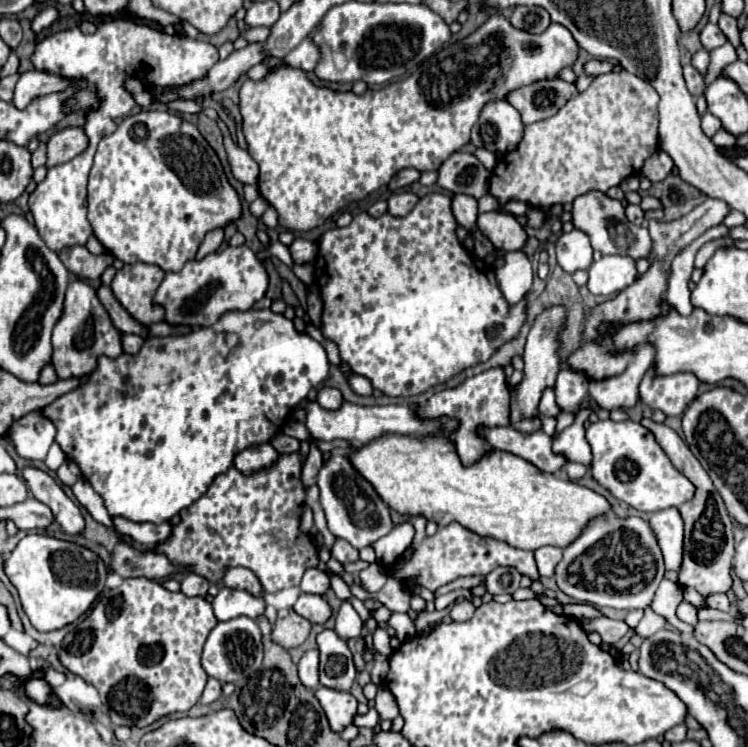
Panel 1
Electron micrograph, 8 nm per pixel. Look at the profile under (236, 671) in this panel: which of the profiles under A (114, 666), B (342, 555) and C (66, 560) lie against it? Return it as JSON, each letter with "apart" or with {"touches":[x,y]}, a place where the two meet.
{"A":{"touches":[202,649]},"B":"apart","C":"apart"}

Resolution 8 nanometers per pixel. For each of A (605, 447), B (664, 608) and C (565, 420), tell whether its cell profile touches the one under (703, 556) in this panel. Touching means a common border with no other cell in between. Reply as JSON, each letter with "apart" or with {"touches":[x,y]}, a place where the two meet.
{"A":{"touches":[671,463]},"B":{"touches":[677,583]},"C":"apart"}

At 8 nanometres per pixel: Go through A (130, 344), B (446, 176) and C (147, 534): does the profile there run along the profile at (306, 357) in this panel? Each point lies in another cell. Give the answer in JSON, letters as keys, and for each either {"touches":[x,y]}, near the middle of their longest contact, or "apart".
{"A":{"touches":[138,351]},"B":"apart","C":{"touches":[142,523]}}

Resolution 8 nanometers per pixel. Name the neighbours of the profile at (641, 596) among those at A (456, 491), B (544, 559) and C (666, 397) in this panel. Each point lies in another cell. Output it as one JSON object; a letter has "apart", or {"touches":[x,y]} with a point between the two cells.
{"A":{"touches":[586,527]},"B":{"touches":[558,563]},"C":"apart"}

